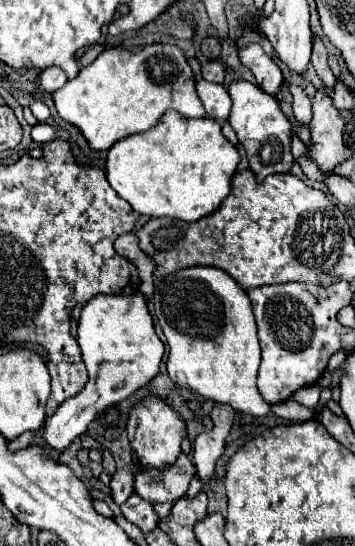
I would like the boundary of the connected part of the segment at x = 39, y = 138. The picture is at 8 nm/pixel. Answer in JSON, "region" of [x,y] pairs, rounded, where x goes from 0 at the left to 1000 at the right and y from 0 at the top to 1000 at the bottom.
{"region":[[[99,227],[93,238],[87,238],[87,249],[99,260],[110,264],[127,264],[127,260],[144,260],[155,253],[161,238],[144,231],[144,227]]]}

